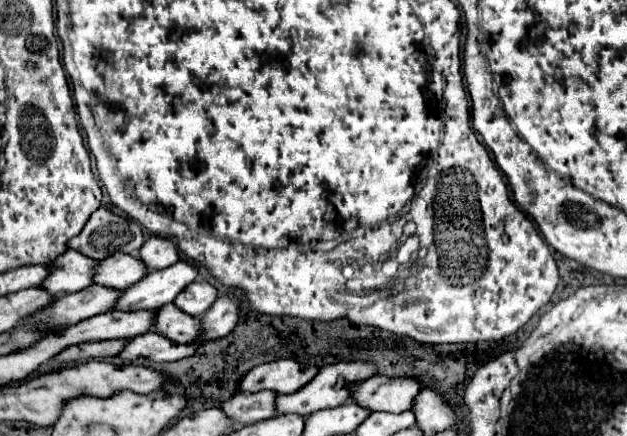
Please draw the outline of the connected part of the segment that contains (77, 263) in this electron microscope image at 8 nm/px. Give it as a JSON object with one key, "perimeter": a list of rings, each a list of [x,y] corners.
{"perimeter":[[[67,250],[61,256],[57,256],[51,264],[49,264],[49,274],[47,278],[39,284],[45,292],[49,292],[51,296],[61,296],[61,294],[71,294],[71,292],[79,292],[87,286],[91,286],[91,264],[95,260],[87,260],[87,256],[79,256],[79,252],[75,250]]]}

